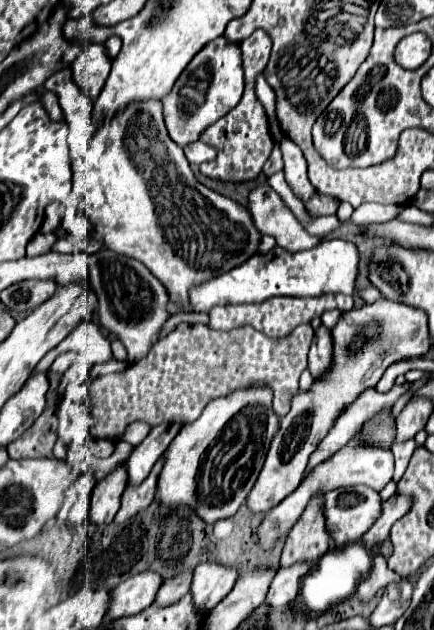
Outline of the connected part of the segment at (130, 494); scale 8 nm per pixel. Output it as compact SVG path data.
M160 458L160 460L154 464L150 476L148 476L142 484L138 484L138 486L128 484L128 486L126 486L126 490L124 490L124 494L122 494L122 506L120 506L114 522L126 522L128 518L132 518L132 516L136 516L138 512L142 512L142 510L148 508L148 504L154 500L156 484L158 484L158 476L160 476L162 466L164 466L164 458Z

